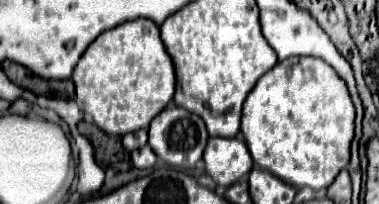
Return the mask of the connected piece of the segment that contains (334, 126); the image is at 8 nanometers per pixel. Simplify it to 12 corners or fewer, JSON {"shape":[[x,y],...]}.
{"shape":[[292,56],[242,110],[254,162],[328,188],[356,110],[320,58]]}

